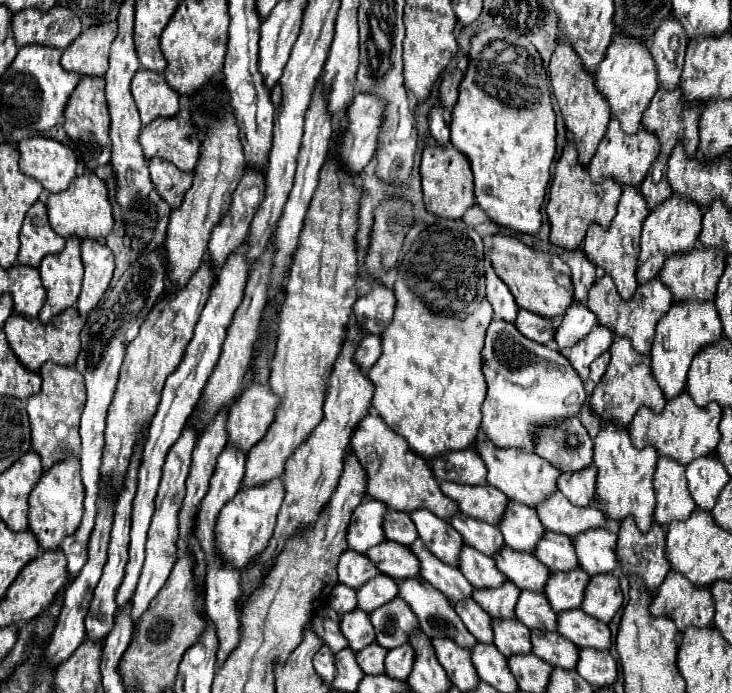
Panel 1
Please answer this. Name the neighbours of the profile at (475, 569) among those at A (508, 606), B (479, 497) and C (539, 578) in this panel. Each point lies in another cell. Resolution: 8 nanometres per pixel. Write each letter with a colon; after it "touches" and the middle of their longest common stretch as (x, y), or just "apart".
A: touches (490, 587)
B: apart
C: touches (498, 568)

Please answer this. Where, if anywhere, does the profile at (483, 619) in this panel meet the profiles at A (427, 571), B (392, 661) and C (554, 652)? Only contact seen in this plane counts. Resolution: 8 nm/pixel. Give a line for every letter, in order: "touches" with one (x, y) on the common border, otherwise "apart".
A: touches (461, 600)
B: apart
C: apart

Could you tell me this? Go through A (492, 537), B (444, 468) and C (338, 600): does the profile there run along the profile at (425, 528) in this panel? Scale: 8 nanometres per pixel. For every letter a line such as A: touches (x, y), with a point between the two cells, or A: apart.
A: touches (457, 532)
B: apart
C: apart

